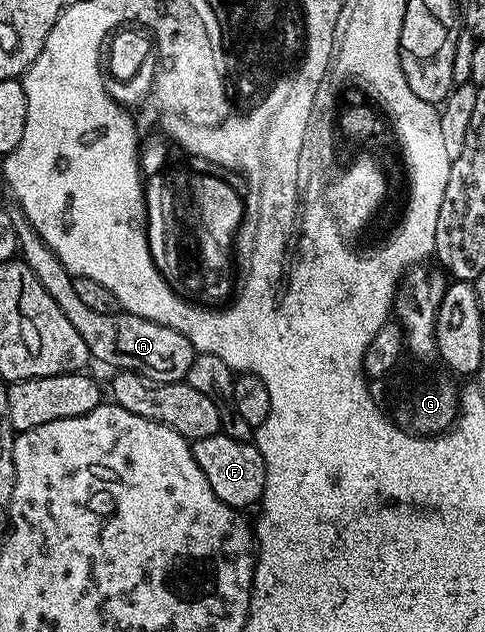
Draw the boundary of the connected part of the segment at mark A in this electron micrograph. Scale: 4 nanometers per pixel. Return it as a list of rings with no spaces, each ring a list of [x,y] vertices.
[[[22,218],[16,220],[16,243],[19,255],[30,266],[30,270],[34,270],[46,294],[50,294],[50,298],[58,302],[58,310],[66,314],[70,326],[78,330],[93,359],[106,362],[116,370],[133,374],[141,372],[142,375],[149,376],[149,381],[157,384],[174,384],[187,377],[198,353],[190,338],[186,338],[186,334],[165,324],[138,318],[123,310],[117,310],[114,314],[98,314],[98,310],[88,309],[78,298],[78,294],[74,294],[70,273],[62,266],[59,258],[43,244],[31,225]]]

